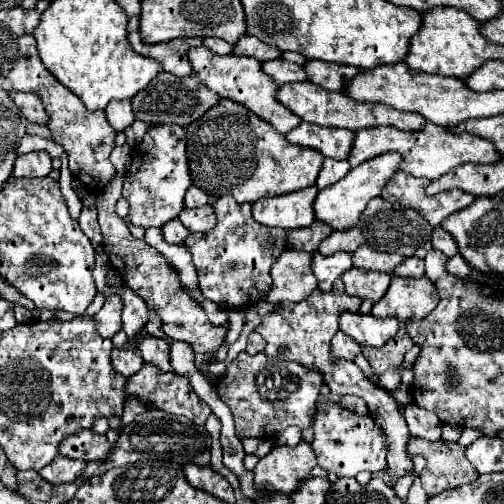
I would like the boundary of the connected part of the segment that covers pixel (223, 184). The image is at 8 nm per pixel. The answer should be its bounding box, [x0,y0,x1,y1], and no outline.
[187,99,325,203]

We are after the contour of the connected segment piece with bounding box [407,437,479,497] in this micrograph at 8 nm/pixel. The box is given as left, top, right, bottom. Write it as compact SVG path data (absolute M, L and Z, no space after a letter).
M409 437L409 453L423 455L427 465L419 473L425 493L437 495L447 489L455 489L467 483L477 481L477 469L467 461L465 447L459 443L451 443L445 439L425 441L421 437Z

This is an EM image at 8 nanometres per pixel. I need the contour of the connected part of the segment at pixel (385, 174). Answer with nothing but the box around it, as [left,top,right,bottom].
[313,153,403,231]

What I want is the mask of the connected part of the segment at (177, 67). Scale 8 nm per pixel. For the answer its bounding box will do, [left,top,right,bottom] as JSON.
[129,33,203,77]

